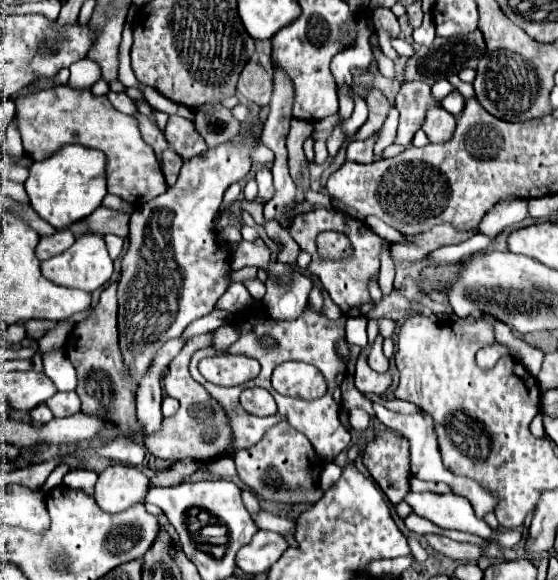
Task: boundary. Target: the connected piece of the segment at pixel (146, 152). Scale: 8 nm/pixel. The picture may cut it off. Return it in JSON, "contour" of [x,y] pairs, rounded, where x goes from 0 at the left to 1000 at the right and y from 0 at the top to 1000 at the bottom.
{"contour":[[[86,150],[54,164],[29,167],[32,226],[39,233],[43,260],[75,278],[104,260],[115,247],[143,247],[151,253],[179,257],[194,271],[194,333],[219,340],[237,353],[258,353],[301,326],[294,298],[272,253],[251,236],[244,205],[215,195],[194,167],[168,167],[158,153]]]}

